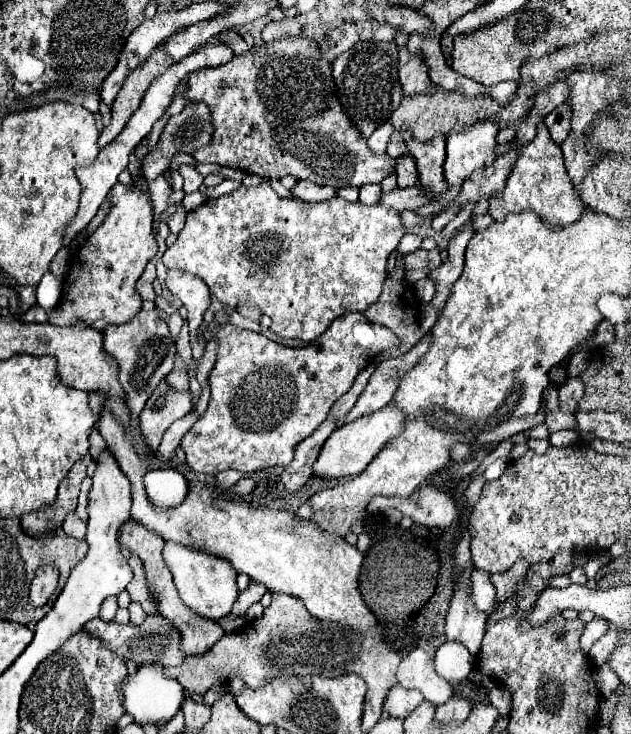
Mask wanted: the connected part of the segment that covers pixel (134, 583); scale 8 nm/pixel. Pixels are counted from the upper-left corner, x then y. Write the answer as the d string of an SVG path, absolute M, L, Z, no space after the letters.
M130 555L128 563L130 563L132 571L134 571L134 579L126 587L132 601L138 601L144 607L146 613L158 613L156 611L156 601L152 599L152 593L148 591L148 585L146 585L146 579L144 579L144 569L142 569L140 559L136 559L136 555Z

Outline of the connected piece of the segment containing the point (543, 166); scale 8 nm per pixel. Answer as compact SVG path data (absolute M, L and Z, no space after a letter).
M538 123L536 137L524 147L520 147L518 159L512 165L512 173L508 175L506 187L490 199L488 213L496 221L504 221L508 213L534 211L544 223L552 227L566 227L582 217L582 209L582 201L578 199L568 171L564 167L564 155L560 151L560 145L556 145L550 139L546 125Z

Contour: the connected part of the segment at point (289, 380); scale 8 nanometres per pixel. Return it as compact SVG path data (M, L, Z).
M358 311L334 319L320 341L306 347L286 347L230 323L220 327L216 339L220 347L210 373L208 409L180 441L190 469L210 475L226 469L250 475L258 469L290 465L294 447L326 419L334 401L352 387L356 375L378 353L400 343L388 327L368 321Z

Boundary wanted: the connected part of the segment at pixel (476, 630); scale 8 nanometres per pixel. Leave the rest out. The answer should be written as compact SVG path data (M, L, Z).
M456 589L450 601L450 611L446 615L448 641L460 641L472 655L476 655L480 651L484 627L486 627L486 617L474 609L472 593Z

